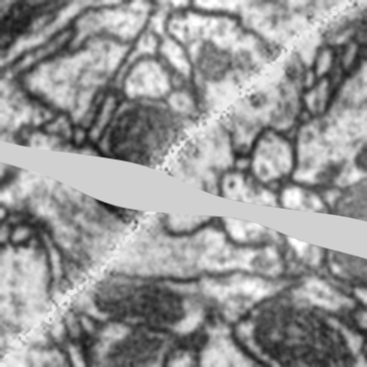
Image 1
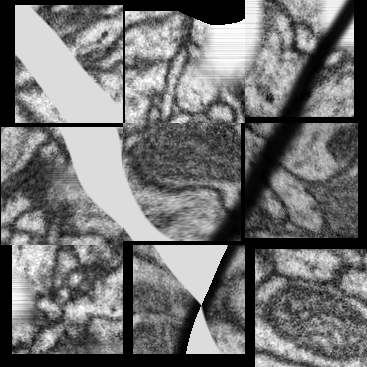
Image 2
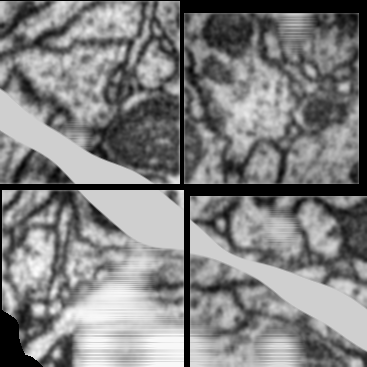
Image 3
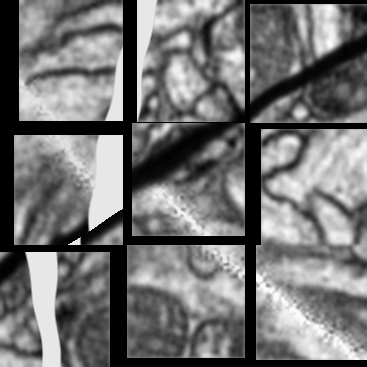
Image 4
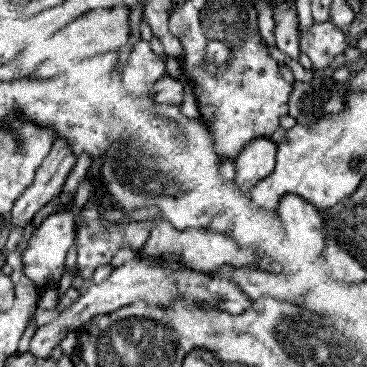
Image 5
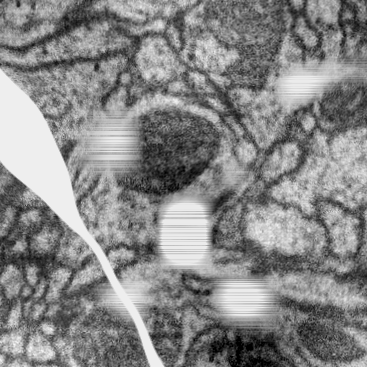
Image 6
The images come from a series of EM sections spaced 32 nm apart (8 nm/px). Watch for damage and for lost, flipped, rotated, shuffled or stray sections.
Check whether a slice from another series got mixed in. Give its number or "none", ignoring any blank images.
none

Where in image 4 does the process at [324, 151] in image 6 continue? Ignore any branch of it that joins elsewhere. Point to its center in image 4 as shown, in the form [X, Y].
[351, 163]

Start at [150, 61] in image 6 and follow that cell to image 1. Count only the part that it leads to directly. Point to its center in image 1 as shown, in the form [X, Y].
[148, 78]

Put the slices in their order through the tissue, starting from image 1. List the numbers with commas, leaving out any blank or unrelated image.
1, 2, 3, 5, 4, 6

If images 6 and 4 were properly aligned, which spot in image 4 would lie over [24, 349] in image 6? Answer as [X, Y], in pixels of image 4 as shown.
[10, 340]

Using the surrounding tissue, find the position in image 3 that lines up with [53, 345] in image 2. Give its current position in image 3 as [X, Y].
[45, 354]

